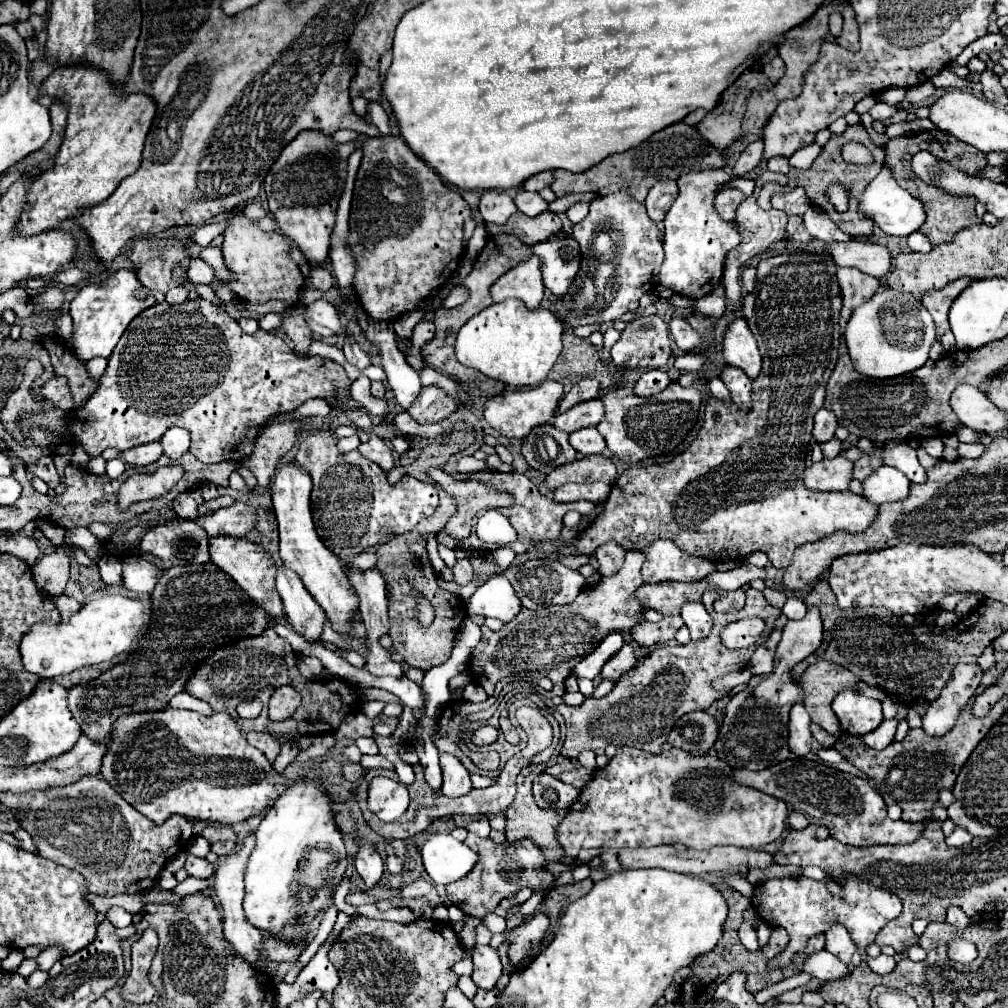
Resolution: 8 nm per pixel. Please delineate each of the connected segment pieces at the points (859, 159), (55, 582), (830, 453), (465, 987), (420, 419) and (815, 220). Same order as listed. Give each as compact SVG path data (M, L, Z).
M848 142L842 150L842 156L846 162L852 162L852 164L872 164L870 150L858 142Z
M58 548L52 554L42 556L32 566L34 582L40 586L40 590L44 590L50 596L64 594L70 575L71 558L64 548Z
M832 438L830 442L824 442L820 446L822 446L822 452L824 452L826 458L836 458L840 454L840 450L842 450L842 442L838 438Z
M462 976L462 978L460 978L460 982L458 982L458 988L460 988L460 990L464 992L464 996L466 996L466 998L470 998L470 1000L472 1000L472 998L474 998L474 994L478 992L478 988L476 988L476 984L472 982L472 978L470 978L470 976Z
M428 386L420 392L418 400L414 406L408 410L408 414L418 422L418 424L434 424L450 416L460 408L460 402L452 396L448 396L442 388L438 386Z
M810 206L806 210L806 214L804 214L804 226L818 240L826 240L826 242L828 240L830 242L848 242L848 240L852 240L848 234L840 232L836 228L836 224L830 220L830 216L824 214L818 206Z

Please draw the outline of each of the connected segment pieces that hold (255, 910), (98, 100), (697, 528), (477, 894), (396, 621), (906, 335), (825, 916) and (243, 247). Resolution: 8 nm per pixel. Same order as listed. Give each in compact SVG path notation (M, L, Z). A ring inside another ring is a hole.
M310 770L280 794L256 828L256 848L248 860L246 918L258 930L282 940L298 940L310 932L310 924L314 924L318 914L332 900L348 864L342 834L334 824L332 800L320 780L322 774ZM312 846L320 846L320 850Z
M58 66L40 86L38 96L60 98L68 106L68 124L64 142L54 156L54 166L44 170L40 178L26 178L28 180L28 202L24 204L24 214L20 214L20 222L16 222L16 234L40 234L58 226L60 220L72 218L76 210L90 204L104 202L116 186L134 174L142 160L142 148L146 134L150 130L156 104L146 94L130 94L126 100L112 88L112 82L100 70L92 70L86 66Z
M796 252L796 254L780 254L780 256L772 256L768 260L762 260L756 266L756 286L752 290L752 294L746 294L742 300L742 316L748 322L748 328L752 330L760 354L762 354L762 372L760 376L752 382L752 410L742 412L738 406L734 406L734 402L724 402L718 400L714 396L708 396L706 402L706 412L704 412L704 424L696 436L696 440L682 452L678 454L674 460L662 462L662 464L652 464L652 466L644 466L644 464L634 464L632 468L624 470L622 476L614 482L612 492L608 496L608 500L602 506L602 512L598 514L598 518L580 532L580 536L570 544L570 546L562 546L558 552L562 556L578 556L578 554L594 554L594 550L602 544L606 544L608 540L620 544L624 550L644 550L646 546L650 546L654 540L658 538L668 538L674 540L684 552L688 554L698 554L710 562L724 562L724 560L744 560L744 556L748 556L750 552L764 552L768 554L770 562L774 564L774 568L788 568L792 554L798 546L808 544L808 542L818 542L824 536L836 532L836 530L848 530L848 532L864 532L872 520L876 518L876 506L868 500L864 500L858 494L852 492L810 492L804 488L802 482L802 472L804 472L804 458L806 458L806 450L808 450L808 442L812 438L812 424L814 424L814 414L824 406L824 390L826 390L826 382L838 362L838 346L840 346L840 326L838 326L838 318L840 318L840 308L842 308L842 296L840 296L840 286L838 286L838 278L836 278L836 264L832 262L832 256L828 252Z
M468 834L466 844L476 854L478 854L478 846L480 846L480 860L474 866L472 874L468 874L464 880L448 884L446 894L448 894L448 900L468 916L482 920L488 912L494 912L494 908L510 894L518 894L522 888L530 888L532 892L538 892L538 890L542 892L542 890L548 890L554 884L554 880L558 878L544 870L546 858L542 856L542 850L538 854L538 846L532 840L522 840L522 842L506 840L504 844L496 844L490 836L478 838L476 834Z
M430 516L424 522L420 522L414 532L394 536L392 542L378 546L378 552L376 552L380 572L384 574L392 590L388 612L390 612L390 636L394 642L394 650L404 658L408 666L420 668L422 672L428 670L428 666L438 666L450 658L456 634L466 618L464 602L436 584L436 574L432 570L432 564L426 552L426 534L438 534L440 526L444 526L448 520L450 516ZM416 594L422 594L436 610L436 618L428 628L418 624Z
M882 288L858 306L844 330L844 340L854 368L868 378L896 378L924 366L932 344L938 340L936 326L924 304L908 292Z
M830 874L824 876L824 880L812 880L806 876L798 878L772 878L762 882L754 888L752 894L752 906L756 916L770 924L784 928L790 934L790 942L782 954L778 954L770 966L788 966L792 962L792 956L806 948L806 940L814 934L824 934L832 924L840 922L850 930L852 940L866 948L874 942L876 934L882 930L884 924L894 920L902 912L902 902L896 894L890 894L890 890L876 888L868 882L858 880L854 874L844 874L846 884L842 884L840 894L832 896L828 892L828 880L836 880Z
M242 202L234 208L228 226L222 232L222 256L228 270L234 274L232 282L218 282L212 280L210 288L226 286L232 290L240 300L250 304L264 304L268 300L282 300L288 306L294 306L300 296L300 288L304 284L304 274L300 272L298 264L288 256L288 250L294 248L294 242L280 232L264 232L260 230L256 220L244 216L244 208L248 202Z

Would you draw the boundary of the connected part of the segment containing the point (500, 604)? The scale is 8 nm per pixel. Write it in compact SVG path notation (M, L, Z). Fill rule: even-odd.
M494 576L484 582L468 602L468 614L480 614L498 618L508 624L516 618L522 604L512 588L512 584L504 576Z

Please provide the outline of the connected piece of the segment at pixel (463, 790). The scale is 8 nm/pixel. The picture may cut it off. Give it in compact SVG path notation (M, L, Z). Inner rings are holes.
M440 754L440 766L444 770L444 784L442 784L442 794L456 798L464 796L472 790L470 782L470 772L460 764L458 758L450 754Z

